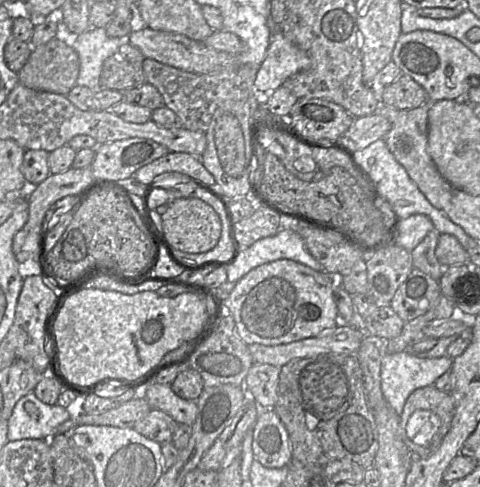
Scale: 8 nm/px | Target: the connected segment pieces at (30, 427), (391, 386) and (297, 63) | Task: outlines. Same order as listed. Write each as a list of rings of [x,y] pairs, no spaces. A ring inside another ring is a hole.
[[[34,392],[23,396],[18,400],[8,419],[8,441],[22,439],[50,440],[57,434],[57,427],[68,420],[70,414],[67,408],[58,404],[49,405],[40,401]],[[26,402],[33,402],[39,417],[37,420],[25,411]]]
[[[403,351],[384,354],[381,360],[381,390],[391,408],[400,416],[410,394],[426,386],[433,386],[441,375],[451,369],[453,359],[449,356],[438,358],[420,358],[413,352]]]
[[[271,18],[268,19],[268,26],[269,46],[253,83],[255,92],[260,96],[273,92],[289,76],[311,65],[307,53],[286,38]]]

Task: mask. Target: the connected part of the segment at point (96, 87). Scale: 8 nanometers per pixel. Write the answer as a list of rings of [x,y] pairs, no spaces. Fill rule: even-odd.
[[[89,27],[88,30],[77,36],[67,37],[70,37],[70,45],[78,54],[80,60],[80,71],[76,85],[85,86],[94,94],[100,92],[103,89],[100,84],[100,74],[104,61],[110,56],[118,54],[119,47],[128,43],[128,37],[109,37],[106,29],[101,27]]]

